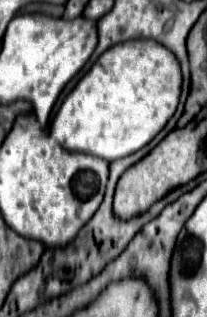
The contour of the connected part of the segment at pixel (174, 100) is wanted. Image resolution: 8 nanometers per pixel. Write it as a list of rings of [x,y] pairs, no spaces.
[[[154,40],[118,44],[82,76],[50,124],[50,136],[68,152],[90,154],[106,162],[144,148],[172,118],[178,106],[182,74],[176,56]]]

